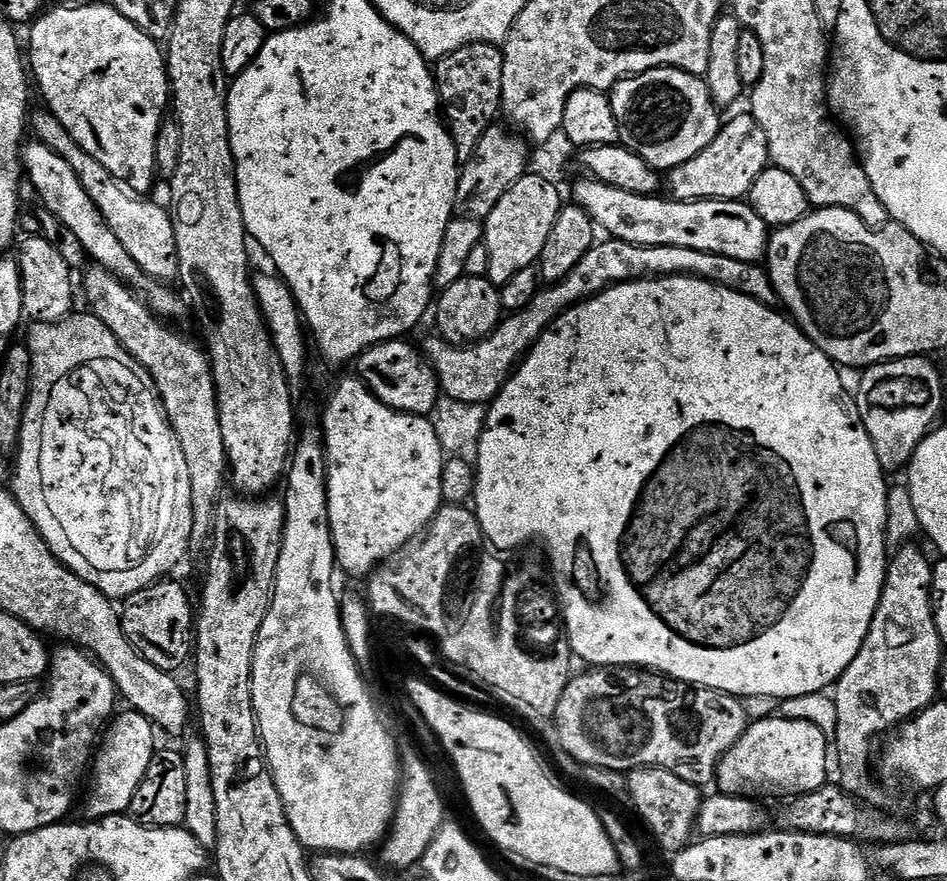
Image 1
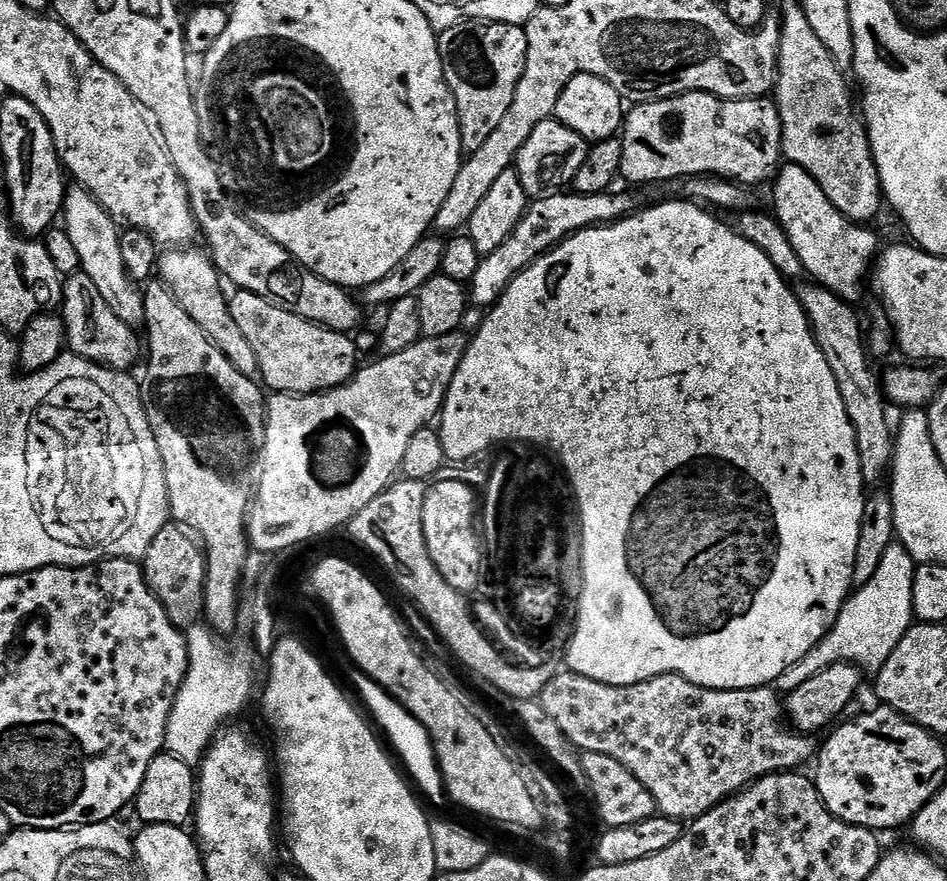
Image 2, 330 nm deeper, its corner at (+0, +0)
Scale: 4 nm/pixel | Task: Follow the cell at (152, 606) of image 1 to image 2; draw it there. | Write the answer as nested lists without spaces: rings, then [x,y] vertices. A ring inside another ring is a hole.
[[[169,522],[150,542],[150,550],[142,557],[144,581],[148,589],[162,602],[162,610],[170,622],[181,630],[190,629],[201,623],[204,615],[204,579],[206,562],[203,547],[195,535],[183,524]]]

